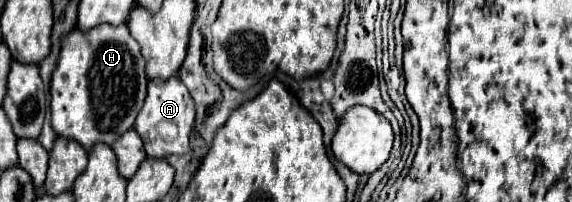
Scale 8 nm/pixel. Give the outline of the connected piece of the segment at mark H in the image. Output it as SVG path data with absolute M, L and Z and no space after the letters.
M102 24L88 32L74 28L62 36L60 58L50 82L52 128L58 136L78 140L86 152L96 142L112 146L116 138L132 128L146 98L146 84L144 58L126 24Z

